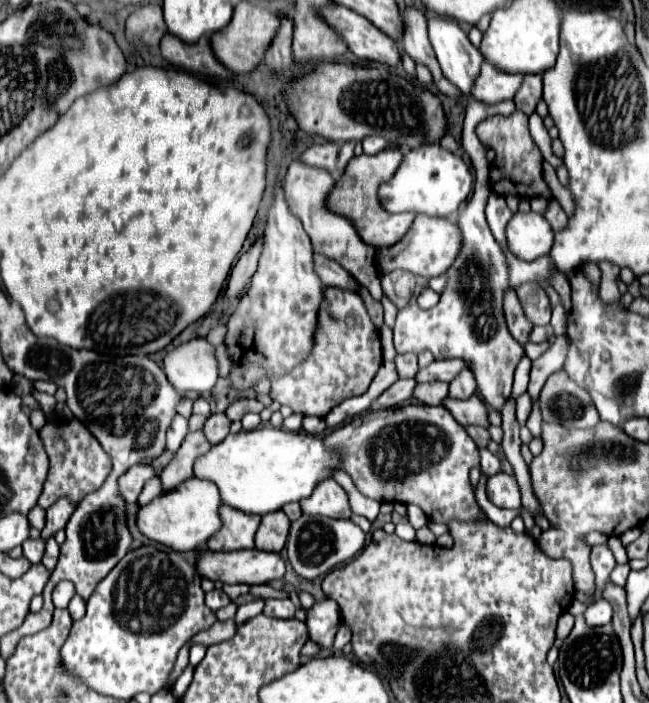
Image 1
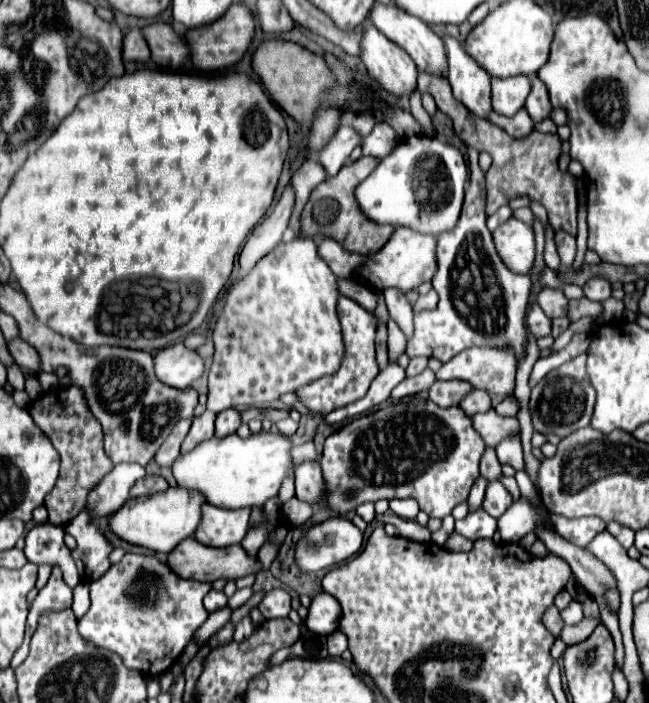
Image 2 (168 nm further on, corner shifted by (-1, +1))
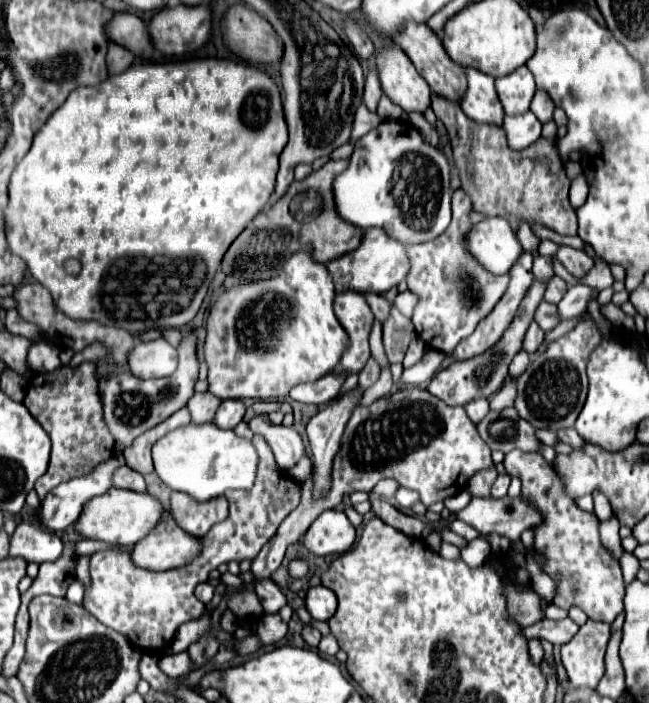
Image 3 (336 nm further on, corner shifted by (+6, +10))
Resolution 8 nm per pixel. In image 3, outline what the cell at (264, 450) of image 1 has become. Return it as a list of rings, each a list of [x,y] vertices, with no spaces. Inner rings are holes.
[[[191,422],[155,442],[153,464],[157,476],[165,486],[189,494],[199,502],[205,502],[209,498],[223,496],[223,492],[231,488],[249,490],[255,482],[257,452],[249,440],[239,438],[233,430],[223,430],[213,422]]]

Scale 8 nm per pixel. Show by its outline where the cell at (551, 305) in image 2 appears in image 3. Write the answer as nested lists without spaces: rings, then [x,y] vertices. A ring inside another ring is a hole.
[[[553,276],[551,278],[551,282],[547,284],[547,288],[545,288],[545,302],[551,302],[551,304],[559,304],[559,300],[565,296],[565,292],[567,292],[567,282],[565,280],[561,280],[559,276]]]

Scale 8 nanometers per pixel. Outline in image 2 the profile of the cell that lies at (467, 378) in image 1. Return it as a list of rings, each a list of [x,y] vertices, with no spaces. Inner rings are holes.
[[[474,389],[470,393],[466,393],[460,401],[460,409],[466,413],[466,415],[474,415],[474,413],[480,413],[480,411],[488,411],[490,405],[490,395],[486,391],[480,391],[480,389]]]

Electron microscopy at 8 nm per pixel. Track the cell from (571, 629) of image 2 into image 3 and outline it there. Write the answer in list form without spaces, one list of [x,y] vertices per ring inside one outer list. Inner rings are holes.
[[[543,618],[533,626],[521,628],[521,634],[525,638],[545,638],[555,646],[563,646],[577,634],[577,630],[579,630],[579,626],[571,618],[565,618],[565,620]]]

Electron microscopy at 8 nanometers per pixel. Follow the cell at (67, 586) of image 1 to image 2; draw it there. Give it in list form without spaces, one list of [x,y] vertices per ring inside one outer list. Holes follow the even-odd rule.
[[[42,523],[32,527],[26,533],[24,553],[30,563],[50,563],[62,567],[64,581],[68,587],[76,587],[80,583],[80,575],[76,565],[72,563],[70,549],[64,545],[64,529],[60,525],[56,527],[52,523]]]

